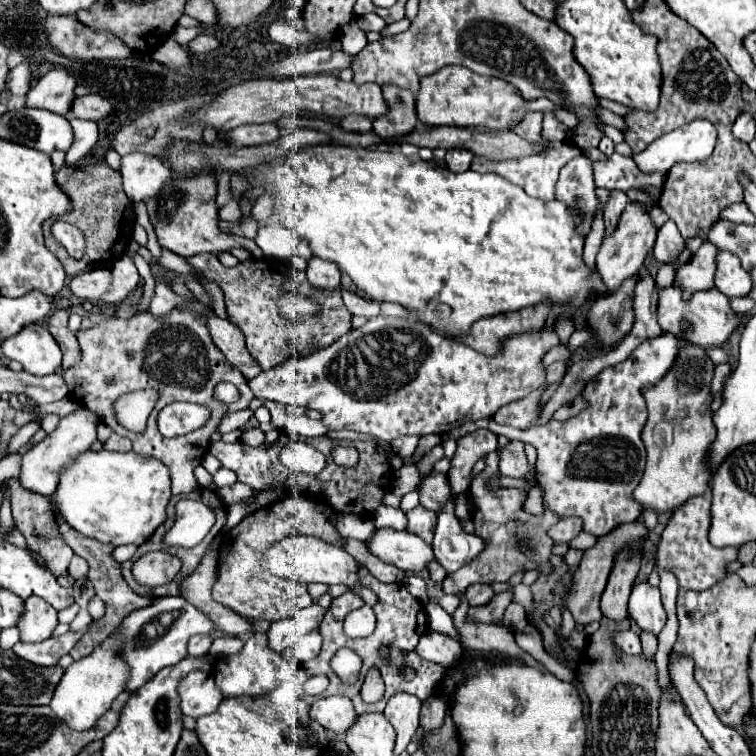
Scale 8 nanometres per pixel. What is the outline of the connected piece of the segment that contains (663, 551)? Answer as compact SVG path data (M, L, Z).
M695 496L691 500L687 500L683 506L679 506L673 516L669 518L663 534L661 534L661 542L659 542L659 552L657 552L657 566L671 570L677 580L679 586L687 588L687 590L707 590L711 588L715 582L725 578L725 564L733 562L737 558L737 548L715 548L709 544L707 540L707 532L709 532L709 498L707 496Z

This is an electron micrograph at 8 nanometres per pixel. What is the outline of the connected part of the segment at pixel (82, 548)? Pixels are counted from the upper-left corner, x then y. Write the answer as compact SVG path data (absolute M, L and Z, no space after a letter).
M53 510L53 512L55 512L57 526L59 526L59 532L61 532L63 540L73 548L73 552L75 552L77 556L81 556L81 558L85 558L85 560L89 562L89 580L91 580L91 584L95 586L95 594L97 594L97 596L105 602L105 606L107 606L105 616L99 618L99 620L93 620L93 622L89 624L89 630L81 636L81 640L77 642L77 646L71 650L73 660L79 660L79 658L91 654L91 650L93 650L99 642L103 642L103 640L121 624L121 620L123 620L131 610L141 608L141 606L147 606L147 604L151 604L151 600L137 596L137 594L127 586L127 582L123 580L123 576L121 576L121 572L119 572L119 564L111 558L111 552L113 552L115 546L95 542L93 538L83 538L83 534L75 534L75 530L71 530L71 526L67 526L67 524L59 518L59 512L57 512L57 510Z

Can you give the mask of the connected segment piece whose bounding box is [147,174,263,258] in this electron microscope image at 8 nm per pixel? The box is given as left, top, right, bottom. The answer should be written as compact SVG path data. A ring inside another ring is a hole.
M197 174L191 178L175 178L173 182L169 182L159 196L151 198L147 202L147 210L149 210L149 218L155 226L155 234L157 240L163 248L173 250L175 254L189 258L201 252L227 252L229 248L241 246L245 250L251 252L253 258L259 258L259 254L263 254L259 250L259 246L253 240L241 238L241 236L233 236L233 234L223 234L219 230L219 218L217 218L217 204L215 204L215 196L217 196L217 178L213 174Z

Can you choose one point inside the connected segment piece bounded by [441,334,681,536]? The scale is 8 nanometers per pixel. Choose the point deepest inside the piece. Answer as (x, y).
(589, 466)

